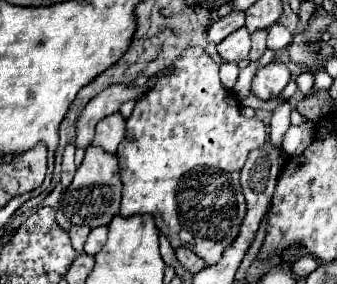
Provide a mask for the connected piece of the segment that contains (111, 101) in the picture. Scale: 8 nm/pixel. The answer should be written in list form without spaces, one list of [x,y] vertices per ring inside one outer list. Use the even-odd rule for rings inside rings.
[[[144,84],[144,86],[108,86],[108,88],[104,88],[96,98],[92,98],[86,104],[82,114],[78,116],[76,146],[80,146],[80,148],[90,146],[90,142],[94,138],[94,128],[104,116],[118,112],[118,108],[124,102],[138,100],[146,92],[148,92],[148,84]]]

